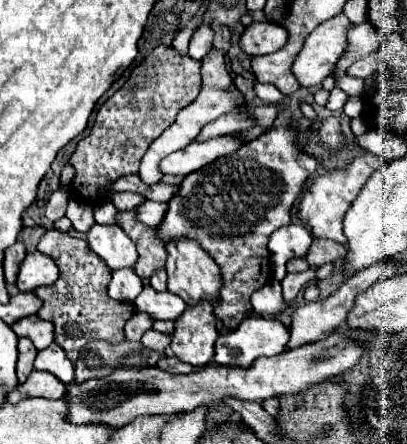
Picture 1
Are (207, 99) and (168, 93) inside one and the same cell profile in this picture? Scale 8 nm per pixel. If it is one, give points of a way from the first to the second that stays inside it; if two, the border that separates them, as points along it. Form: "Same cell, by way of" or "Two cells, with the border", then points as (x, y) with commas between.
Two cells, with the border (139, 167), (151, 143), (156, 141), (164, 133), (164, 130), (168, 129), (176, 121), (179, 111), (189, 106), (200, 93), (201, 61)

